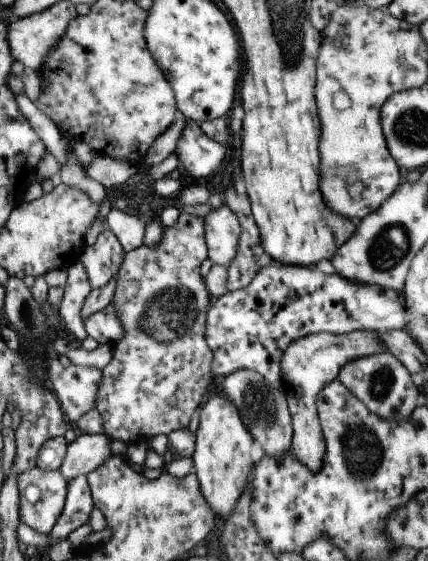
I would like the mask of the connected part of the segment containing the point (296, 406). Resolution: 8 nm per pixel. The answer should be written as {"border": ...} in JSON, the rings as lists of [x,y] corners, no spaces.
{"border":[[[355,330],[348,334],[314,333],[289,343],[280,359],[281,387],[285,391],[285,401],[291,418],[290,451],[297,461],[310,471],[318,471],[324,457],[324,441],[316,412],[318,393],[328,382],[337,379],[338,371],[360,357],[384,352],[378,333]]]}

